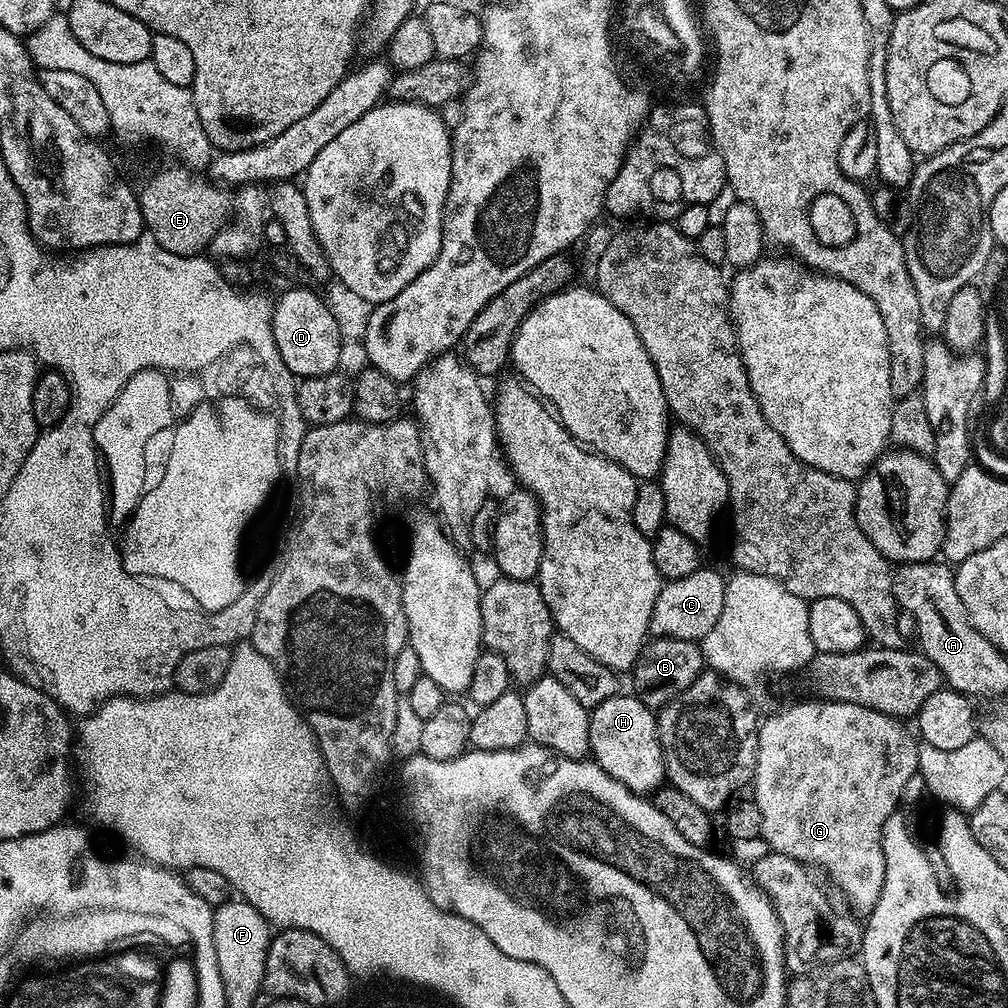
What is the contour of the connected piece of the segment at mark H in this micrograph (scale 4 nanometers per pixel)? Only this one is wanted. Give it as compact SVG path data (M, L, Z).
M617 694L606 698L597 708L591 709L588 725L590 742L588 750L591 759L610 778L622 782L630 792L651 794L665 783L664 751L656 725L657 713L640 701L635 694Z

